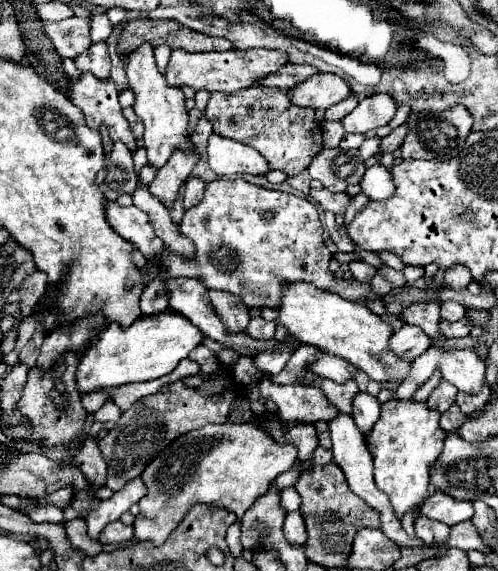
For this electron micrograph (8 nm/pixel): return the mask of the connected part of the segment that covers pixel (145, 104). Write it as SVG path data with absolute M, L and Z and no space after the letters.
M141 44L133 54L129 54L127 60L127 80L129 86L133 88L137 100L135 100L135 112L145 124L145 150L147 150L147 160L149 164L159 170L163 164L167 164L169 156L175 150L185 150L193 152L193 144L189 138L189 114L185 108L185 98L179 88L171 88L163 74L157 70L155 58L153 58L153 48L149 44Z

